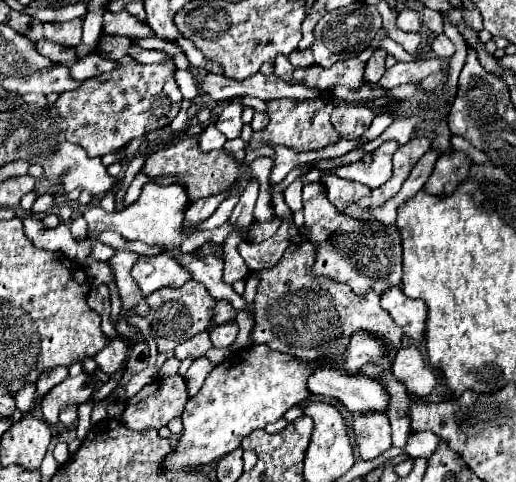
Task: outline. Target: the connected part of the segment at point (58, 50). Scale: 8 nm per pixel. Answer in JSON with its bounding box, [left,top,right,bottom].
[35,37,79,67]

